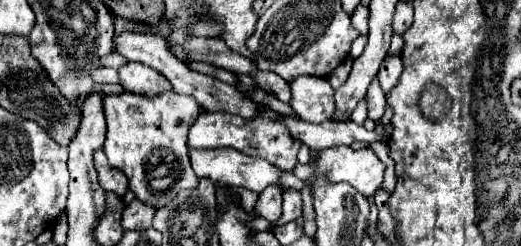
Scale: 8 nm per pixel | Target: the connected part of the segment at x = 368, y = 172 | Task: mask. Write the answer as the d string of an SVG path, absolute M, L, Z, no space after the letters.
M330 147L330 149L320 151L316 163L306 163L306 165L298 163L298 167L294 167L294 175L302 181L326 175L330 183L346 181L354 189L358 189L364 197L372 197L376 193L376 189L382 185L384 169L386 169L384 163L374 155L374 151L370 147L364 147L364 149L358 149L358 151L354 151L352 147Z

